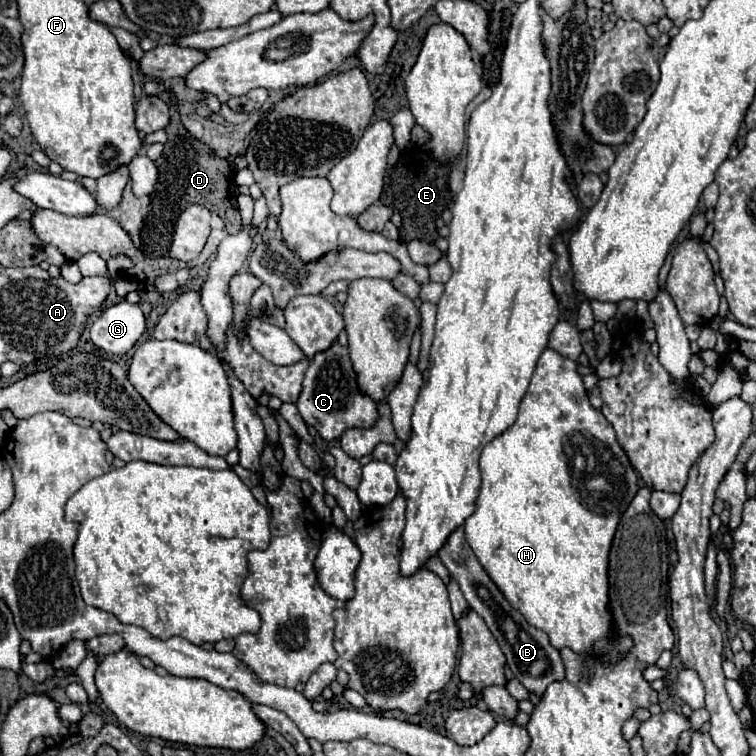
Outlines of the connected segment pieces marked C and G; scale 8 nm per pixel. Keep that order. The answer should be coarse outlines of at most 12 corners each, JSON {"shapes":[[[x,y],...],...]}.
{"shapes":[[[348,349],[316,353],[296,407],[334,441],[372,427],[376,403],[362,395]],[[126,301],[106,309],[90,339],[112,355],[144,333],[144,313]]]}

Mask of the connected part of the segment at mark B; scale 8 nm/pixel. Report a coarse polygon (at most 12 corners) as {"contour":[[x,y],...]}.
{"contour":[[456,529],[438,557],[534,695],[564,679],[548,635],[506,601]]}

